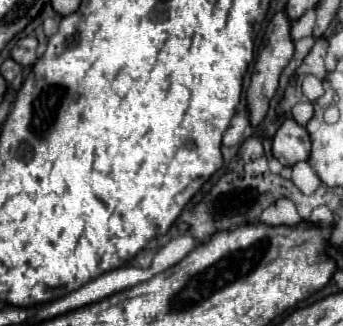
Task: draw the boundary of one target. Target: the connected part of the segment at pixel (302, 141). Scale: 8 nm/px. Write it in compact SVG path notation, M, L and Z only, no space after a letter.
M293 118L283 120L273 138L273 156L283 166L293 166L295 162L307 160L311 154L311 140L307 130L299 126Z

